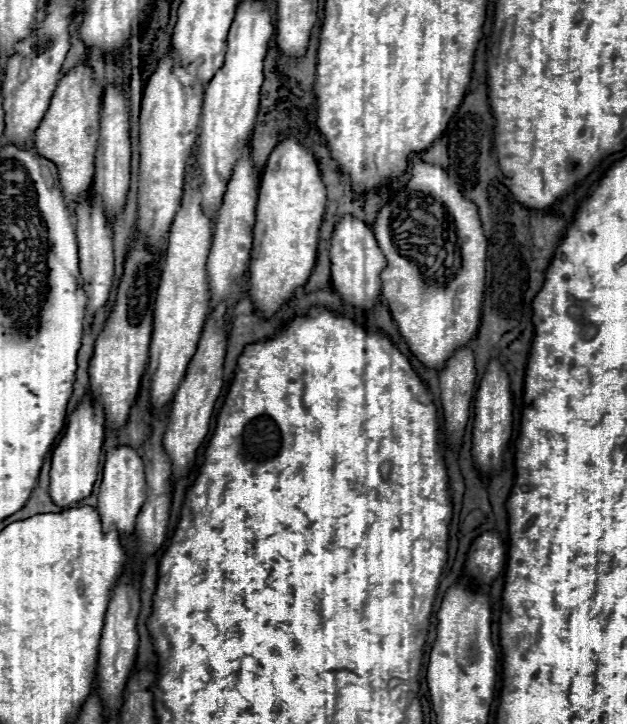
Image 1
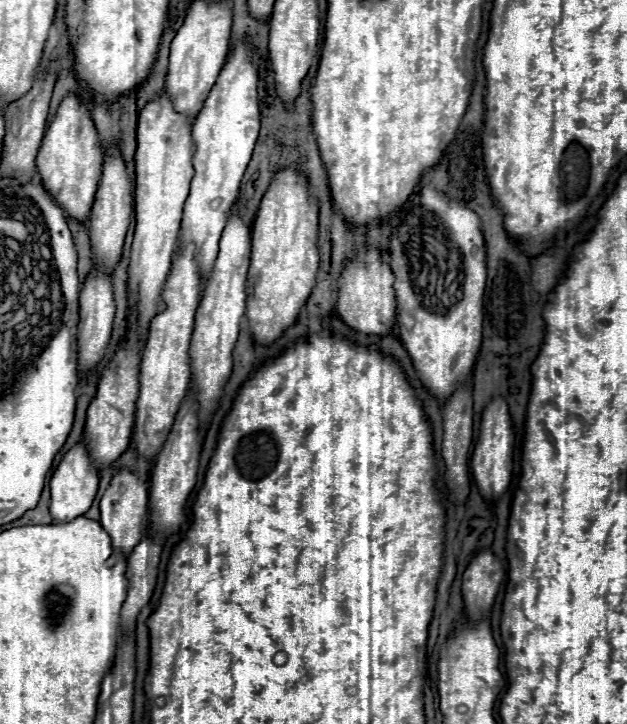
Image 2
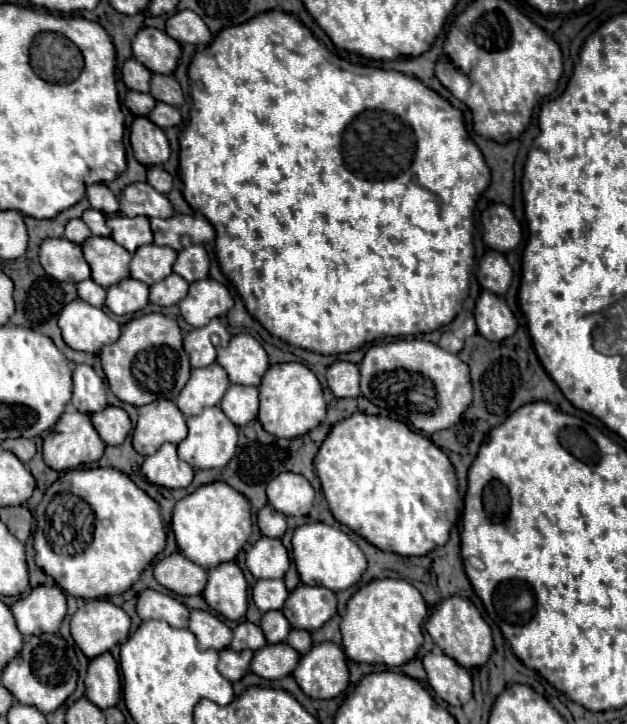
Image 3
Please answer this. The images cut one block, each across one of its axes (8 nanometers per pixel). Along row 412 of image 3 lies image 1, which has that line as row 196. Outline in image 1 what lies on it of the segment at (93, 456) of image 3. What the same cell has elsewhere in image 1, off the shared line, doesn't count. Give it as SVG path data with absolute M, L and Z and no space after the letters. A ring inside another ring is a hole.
M76 66L58 82L50 108L34 136L36 152L42 158L56 164L62 194L70 202L78 202L78 196L82 196L82 192L88 192L92 186L98 128L100 128L100 88L94 82L92 68Z

